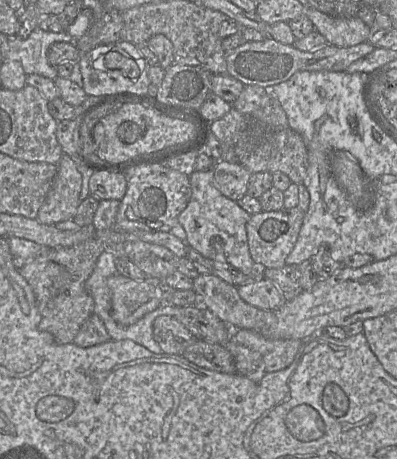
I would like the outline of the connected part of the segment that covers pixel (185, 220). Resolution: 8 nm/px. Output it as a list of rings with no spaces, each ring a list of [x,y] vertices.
[[[213,169],[194,171],[190,176],[192,194],[186,208],[178,216],[178,222],[186,232],[186,243],[202,256],[219,262],[227,262],[245,274],[256,271],[248,247],[246,224],[251,215],[237,201],[225,197],[216,187]]]

